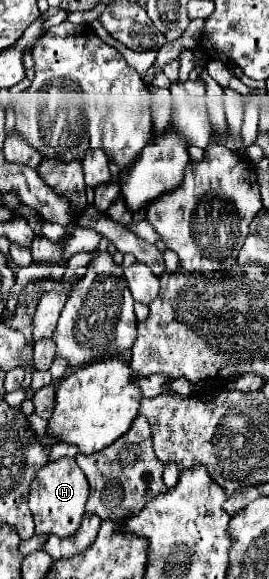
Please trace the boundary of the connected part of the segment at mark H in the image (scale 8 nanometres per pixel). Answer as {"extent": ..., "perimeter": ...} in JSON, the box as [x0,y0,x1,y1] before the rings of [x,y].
{"extent":[28,458,88,538],"perimeter":[[[60,458],[56,462],[48,462],[46,466],[42,466],[36,478],[32,480],[28,496],[28,508],[34,516],[36,534],[56,534],[60,538],[74,534],[84,516],[86,494],[88,494],[86,476],[82,474],[74,458]]]}

